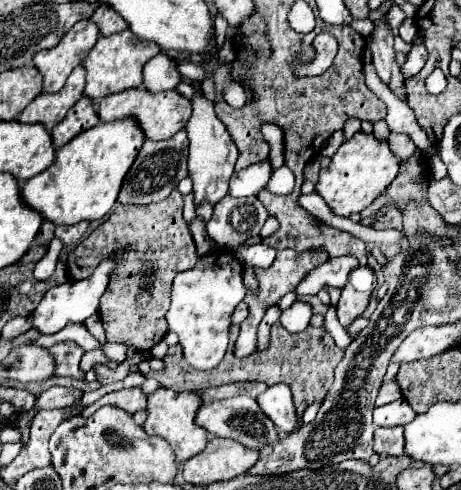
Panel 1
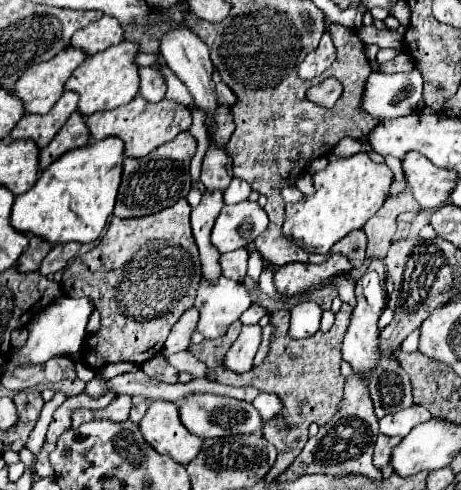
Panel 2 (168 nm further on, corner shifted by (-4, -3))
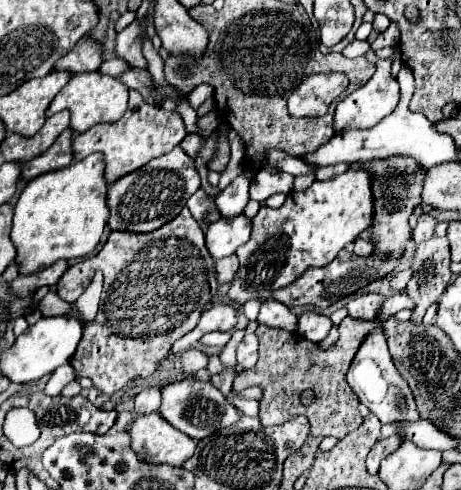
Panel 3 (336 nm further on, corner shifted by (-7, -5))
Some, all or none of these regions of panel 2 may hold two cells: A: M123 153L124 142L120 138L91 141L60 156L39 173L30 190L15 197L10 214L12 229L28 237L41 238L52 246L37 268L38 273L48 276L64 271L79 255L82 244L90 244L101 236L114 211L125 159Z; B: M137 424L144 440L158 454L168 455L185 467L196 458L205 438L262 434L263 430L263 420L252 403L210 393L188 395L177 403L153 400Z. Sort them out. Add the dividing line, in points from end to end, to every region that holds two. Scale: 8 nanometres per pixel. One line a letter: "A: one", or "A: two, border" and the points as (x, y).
A: two, border (80, 245), (72, 241), (57, 243), (52, 247)
B: two, border (177, 403), (176, 408), (181, 422), (187, 429), (202, 439)

